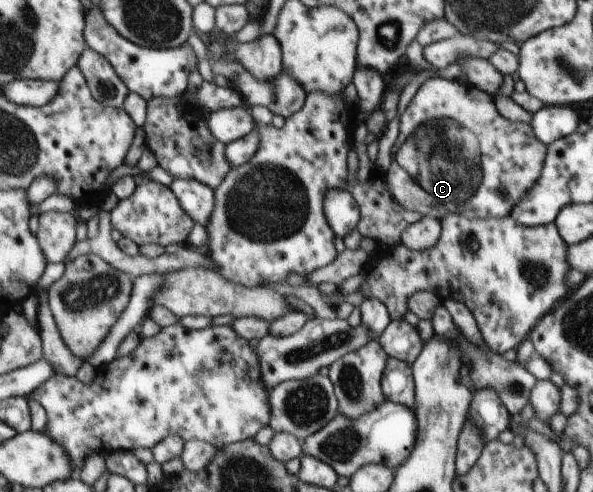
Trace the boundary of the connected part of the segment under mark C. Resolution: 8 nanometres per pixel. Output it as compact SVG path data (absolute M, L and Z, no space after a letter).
M434 77L423 82L401 116L399 137L391 151L393 162L388 172L385 173L385 180L389 192L399 204L402 204L407 209L415 210L415 212L421 213L425 217L441 219L449 213L463 211L464 214L473 214L475 218L507 218L511 214L513 206L517 206L517 203L522 200L541 176L547 149L548 145L535 136L530 124L511 121L503 117L495 107L493 96L488 92L483 92L480 88L469 83L457 82L455 79Z

